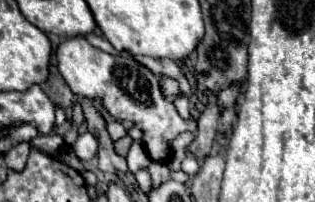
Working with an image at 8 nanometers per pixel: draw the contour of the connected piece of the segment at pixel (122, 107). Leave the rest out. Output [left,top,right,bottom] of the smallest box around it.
[57,37,197,161]

